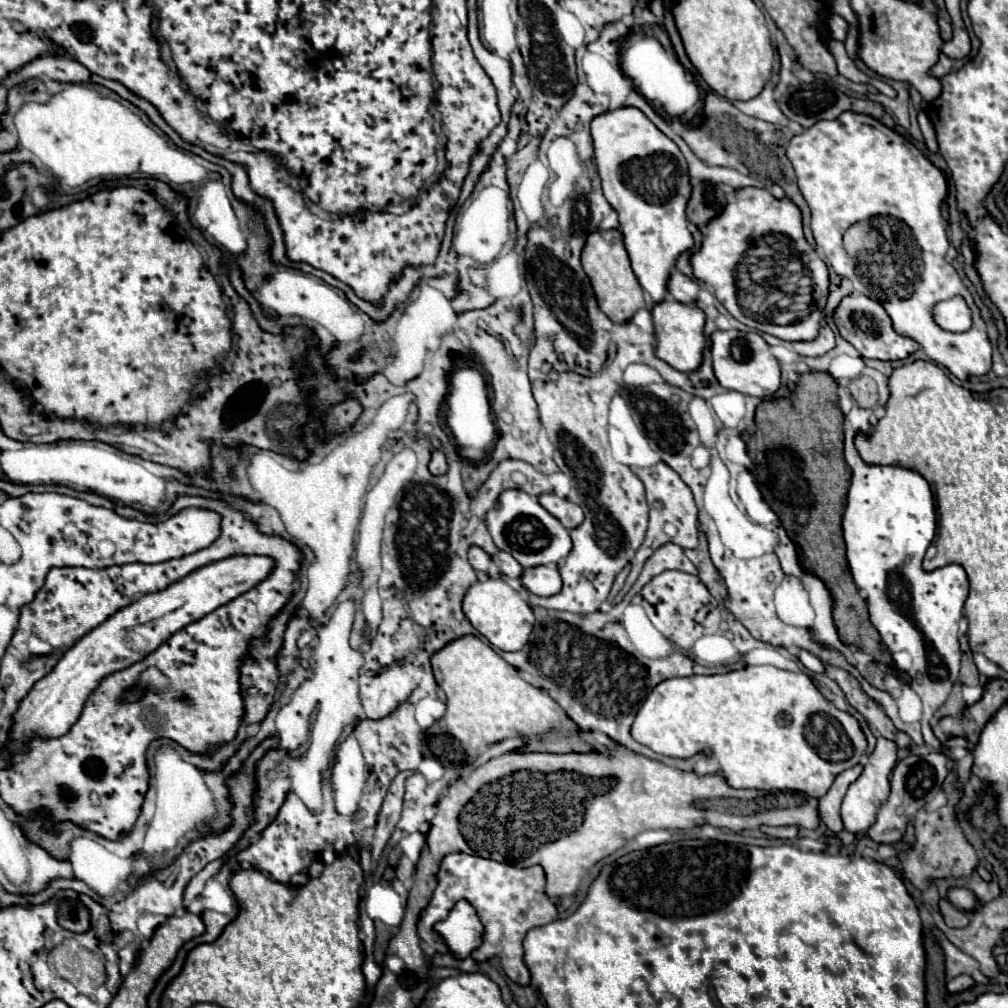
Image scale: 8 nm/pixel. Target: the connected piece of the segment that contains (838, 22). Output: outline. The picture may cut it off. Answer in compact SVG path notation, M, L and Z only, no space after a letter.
M831 15L827 19L827 33L831 39L837 39L837 41L845 41L845 35L847 35L847 21L839 15Z

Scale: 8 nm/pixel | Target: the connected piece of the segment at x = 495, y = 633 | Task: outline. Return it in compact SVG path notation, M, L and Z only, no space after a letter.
M485 579L485 581L477 581L473 583L465 597L463 597L463 613L467 615L467 619L473 623L473 627L487 637L487 641L503 651L519 651L527 641L529 641L529 633L533 631L533 609L529 607L529 603L525 603L519 593L507 585L503 579Z

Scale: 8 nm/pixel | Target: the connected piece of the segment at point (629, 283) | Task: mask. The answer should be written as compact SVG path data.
M617 229L611 231L595 231L587 237L585 247L581 251L581 267L587 273L591 287L595 291L595 299L599 309L613 321L625 323L633 317L635 311L645 307L643 289L639 281L635 281L635 273L631 269L631 261L627 257L627 249L623 245L623 235Z

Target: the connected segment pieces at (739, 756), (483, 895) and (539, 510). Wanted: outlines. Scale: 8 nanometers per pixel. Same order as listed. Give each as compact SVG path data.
M747 665L739 671L711 677L667 679L651 691L637 711L631 735L667 757L691 757L699 751L715 755L727 783L735 789L791 789L811 797L823 797L835 777L857 765L867 753L867 739L855 717L829 703L803 671L783 671L773 665Z
M449 853L447 857L443 857L439 867L439 883L431 895L427 909L423 909L423 917L419 917L419 923L417 923L419 937L437 953L447 953L447 947L433 931L433 925L437 921L443 921L459 899L467 899L477 909L479 919L485 927L483 945L477 951L473 951L471 957L475 961L487 961L491 957L499 957L505 975L513 983L527 987L529 971L523 963L521 941L529 929L547 925L559 917L555 901L547 897L545 893L543 869L539 869L539 865L523 869L517 865L509 865L505 861L491 861L479 855L467 855L467 853Z
M507 489L499 495L497 507L493 507L485 517L487 529L495 541L495 545L507 553L511 553L525 569L535 565L557 563L567 557L573 549L569 531L547 511L541 507L537 497L527 495L519 489Z

